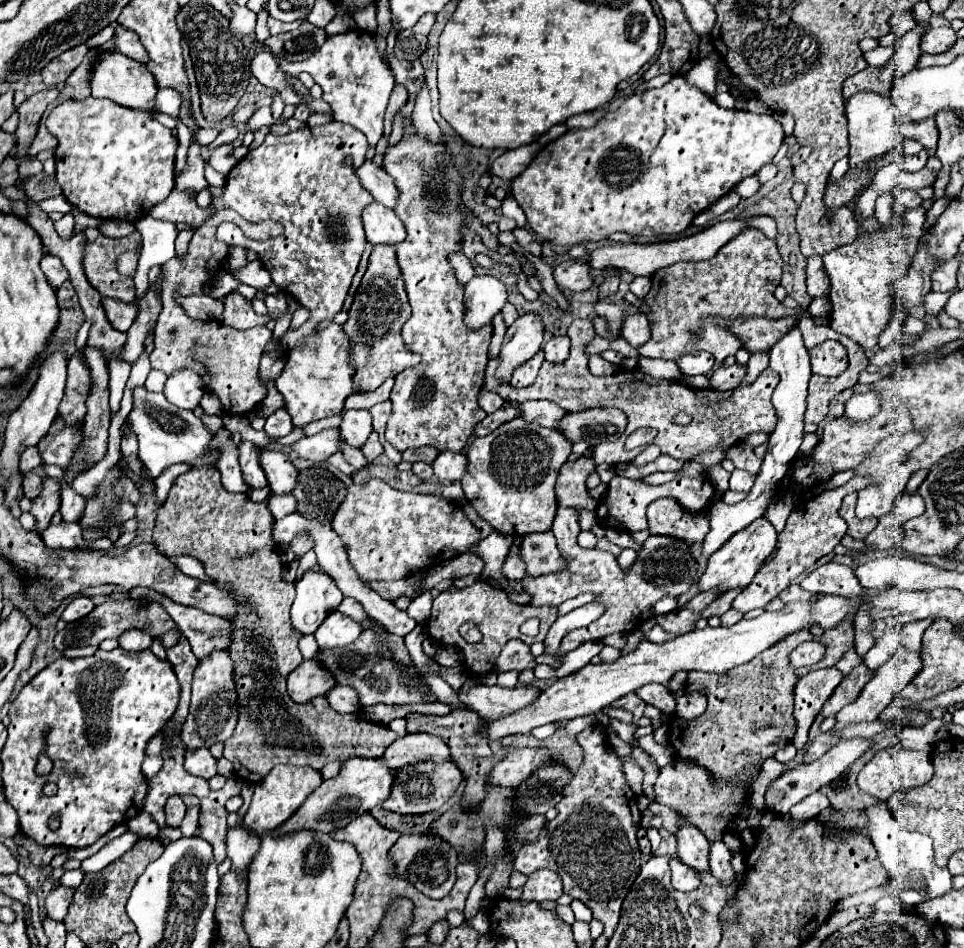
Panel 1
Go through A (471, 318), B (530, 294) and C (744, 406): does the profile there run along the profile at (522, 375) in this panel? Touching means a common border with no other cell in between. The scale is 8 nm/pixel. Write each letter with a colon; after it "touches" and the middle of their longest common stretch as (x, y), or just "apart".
A: apart
B: apart
C: touches (530, 383)

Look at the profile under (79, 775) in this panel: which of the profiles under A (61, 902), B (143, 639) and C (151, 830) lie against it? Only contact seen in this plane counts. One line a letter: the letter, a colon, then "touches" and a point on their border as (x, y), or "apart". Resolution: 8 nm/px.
A: apart
B: touches (132, 651)
C: touches (134, 816)

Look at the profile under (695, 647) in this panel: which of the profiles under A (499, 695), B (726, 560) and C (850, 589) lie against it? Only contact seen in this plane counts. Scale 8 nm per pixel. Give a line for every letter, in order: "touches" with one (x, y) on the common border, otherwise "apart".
A: touches (517, 710)
B: apart
C: touches (842, 595)

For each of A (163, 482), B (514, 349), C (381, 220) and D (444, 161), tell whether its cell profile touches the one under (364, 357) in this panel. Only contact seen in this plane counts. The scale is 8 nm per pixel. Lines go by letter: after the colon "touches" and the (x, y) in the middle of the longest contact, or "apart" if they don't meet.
A: apart
B: apart
C: touches (384, 245)
D: touches (409, 316)

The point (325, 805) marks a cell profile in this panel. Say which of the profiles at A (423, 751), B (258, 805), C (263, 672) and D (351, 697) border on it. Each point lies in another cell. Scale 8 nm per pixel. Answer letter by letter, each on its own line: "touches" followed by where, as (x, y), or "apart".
A: touches (386, 765)
B: touches (299, 806)
C: touches (360, 757)
D: apart

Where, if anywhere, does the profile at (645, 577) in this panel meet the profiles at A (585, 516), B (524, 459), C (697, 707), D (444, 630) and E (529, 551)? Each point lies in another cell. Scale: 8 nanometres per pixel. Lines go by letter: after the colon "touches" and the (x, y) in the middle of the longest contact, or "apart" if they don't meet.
A: touches (578, 518)
B: touches (554, 517)
C: apart
D: touches (542, 605)
E: touches (560, 556)

